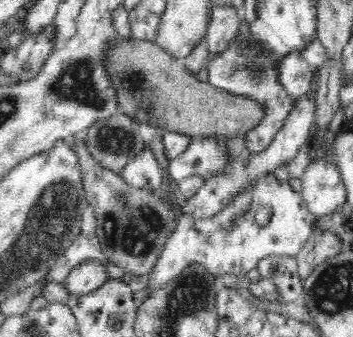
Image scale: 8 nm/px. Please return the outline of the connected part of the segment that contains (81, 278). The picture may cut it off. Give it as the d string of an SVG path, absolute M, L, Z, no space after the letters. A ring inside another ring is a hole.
M90 258L74 266L64 280L70 296L83 296L99 288L108 279L108 274L99 258Z

